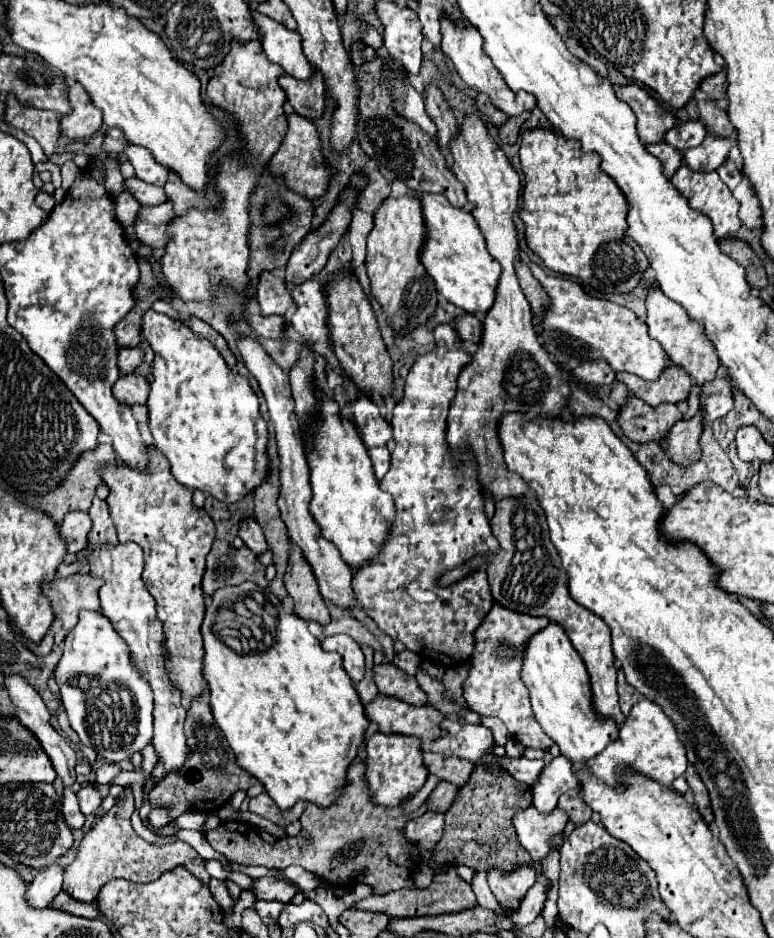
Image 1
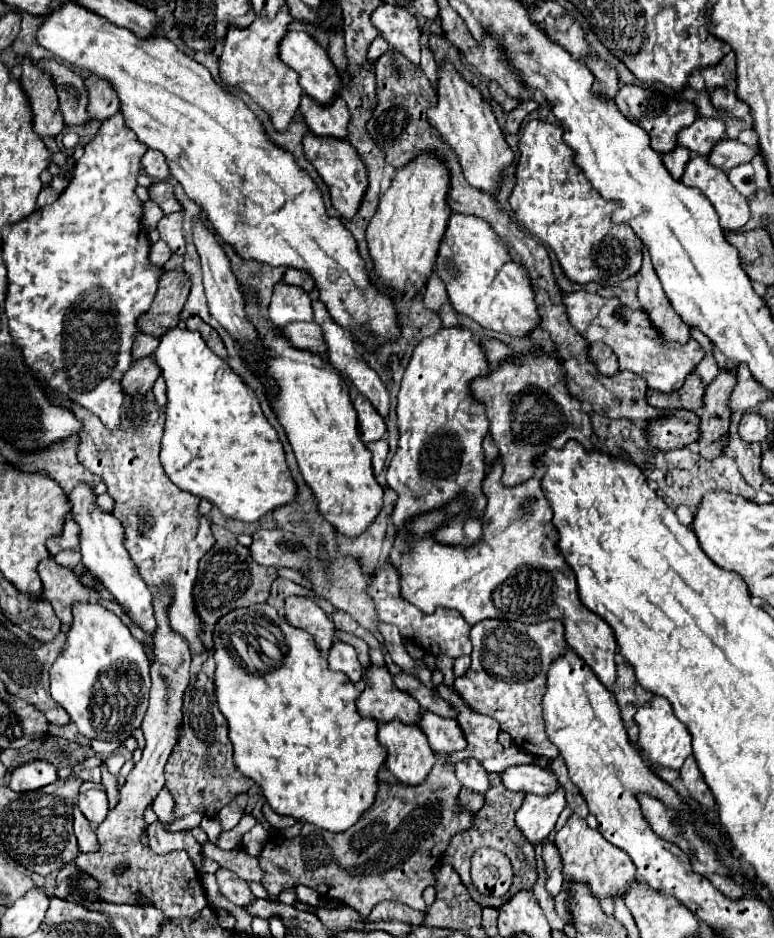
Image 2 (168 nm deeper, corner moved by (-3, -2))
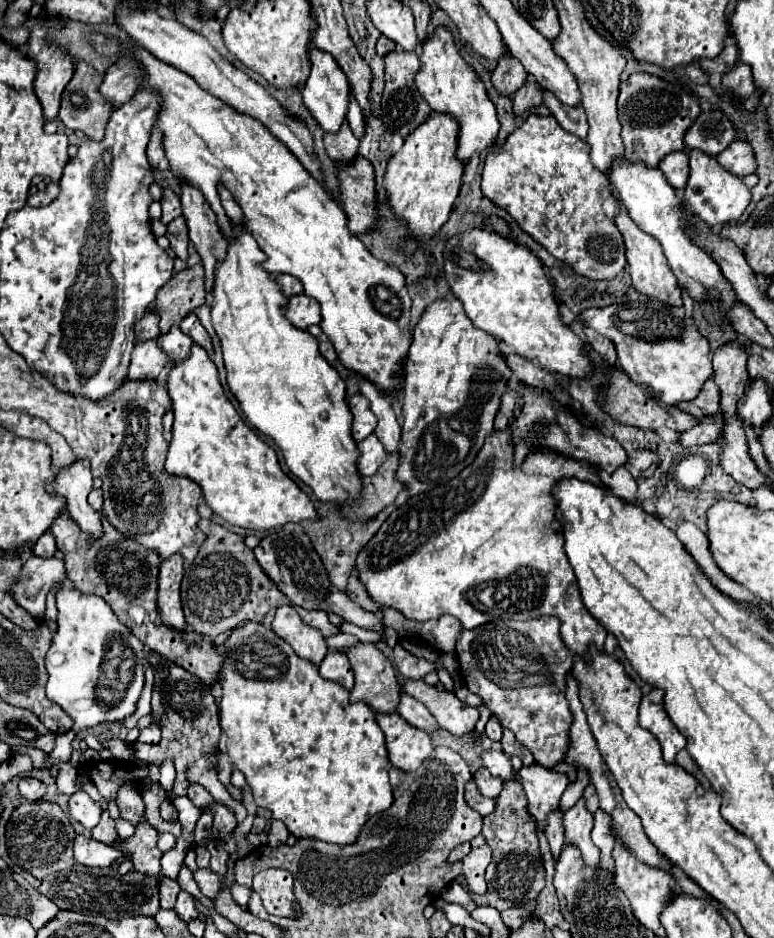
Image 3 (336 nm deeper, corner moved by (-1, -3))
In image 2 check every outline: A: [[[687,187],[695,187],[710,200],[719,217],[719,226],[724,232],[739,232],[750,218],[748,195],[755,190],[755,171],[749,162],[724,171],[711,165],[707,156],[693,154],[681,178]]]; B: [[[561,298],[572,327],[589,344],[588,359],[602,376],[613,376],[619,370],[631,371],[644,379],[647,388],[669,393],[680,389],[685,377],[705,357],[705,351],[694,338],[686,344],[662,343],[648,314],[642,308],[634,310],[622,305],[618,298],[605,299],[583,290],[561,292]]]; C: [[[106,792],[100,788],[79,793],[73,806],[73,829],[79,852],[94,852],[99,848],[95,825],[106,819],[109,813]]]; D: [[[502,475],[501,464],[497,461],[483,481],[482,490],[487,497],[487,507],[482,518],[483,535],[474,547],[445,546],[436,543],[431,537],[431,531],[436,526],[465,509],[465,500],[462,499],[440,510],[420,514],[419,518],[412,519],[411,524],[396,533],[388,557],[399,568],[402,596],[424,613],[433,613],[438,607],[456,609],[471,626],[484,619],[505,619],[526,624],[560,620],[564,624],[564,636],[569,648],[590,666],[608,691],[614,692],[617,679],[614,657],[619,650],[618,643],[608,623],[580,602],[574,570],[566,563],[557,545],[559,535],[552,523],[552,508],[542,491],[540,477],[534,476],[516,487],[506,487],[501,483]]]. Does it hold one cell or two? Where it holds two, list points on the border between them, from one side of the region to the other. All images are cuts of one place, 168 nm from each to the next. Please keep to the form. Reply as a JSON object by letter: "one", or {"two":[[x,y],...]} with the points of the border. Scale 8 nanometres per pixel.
{"A":{"two":[[727,172],[729,182],[743,196],[747,197]]},"B":{"two":[[589,345],[598,341],[604,343],[615,354],[619,369]]},"C":{"two":[[76,801],[77,807],[83,816],[94,826]]},"D":"one"}

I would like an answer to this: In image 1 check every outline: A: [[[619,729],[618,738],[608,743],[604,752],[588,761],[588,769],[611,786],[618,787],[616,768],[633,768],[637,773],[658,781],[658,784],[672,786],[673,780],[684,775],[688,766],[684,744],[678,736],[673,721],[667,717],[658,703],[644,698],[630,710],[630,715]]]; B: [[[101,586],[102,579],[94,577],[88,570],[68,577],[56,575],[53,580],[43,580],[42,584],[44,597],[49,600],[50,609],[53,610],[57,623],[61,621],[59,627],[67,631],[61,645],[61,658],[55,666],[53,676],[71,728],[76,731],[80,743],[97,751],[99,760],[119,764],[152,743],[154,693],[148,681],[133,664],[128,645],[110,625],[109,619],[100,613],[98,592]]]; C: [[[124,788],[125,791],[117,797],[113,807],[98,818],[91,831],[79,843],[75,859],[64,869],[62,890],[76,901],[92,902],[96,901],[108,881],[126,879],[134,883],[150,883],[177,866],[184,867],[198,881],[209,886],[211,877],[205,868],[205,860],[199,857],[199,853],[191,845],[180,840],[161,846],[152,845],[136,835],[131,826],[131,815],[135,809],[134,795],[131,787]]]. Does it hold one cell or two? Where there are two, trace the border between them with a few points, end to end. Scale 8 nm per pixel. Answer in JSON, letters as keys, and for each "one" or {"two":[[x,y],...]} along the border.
{"A":"one","B":{"two":[[99,612],[83,609],[78,614],[77,621],[67,632]]},"C":"one"}

